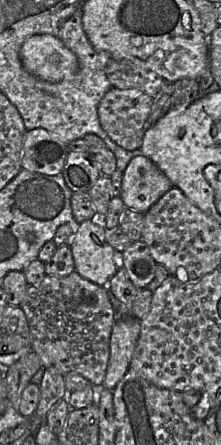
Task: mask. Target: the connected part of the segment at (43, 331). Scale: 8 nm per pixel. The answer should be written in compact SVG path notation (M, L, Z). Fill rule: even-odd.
M73 271L65 277L46 275L43 280L28 287L26 296L19 305L25 313L32 338L32 351L41 362L42 368L55 367L63 376L76 373L93 386L101 387L110 355L110 337L117 319L107 290Z

